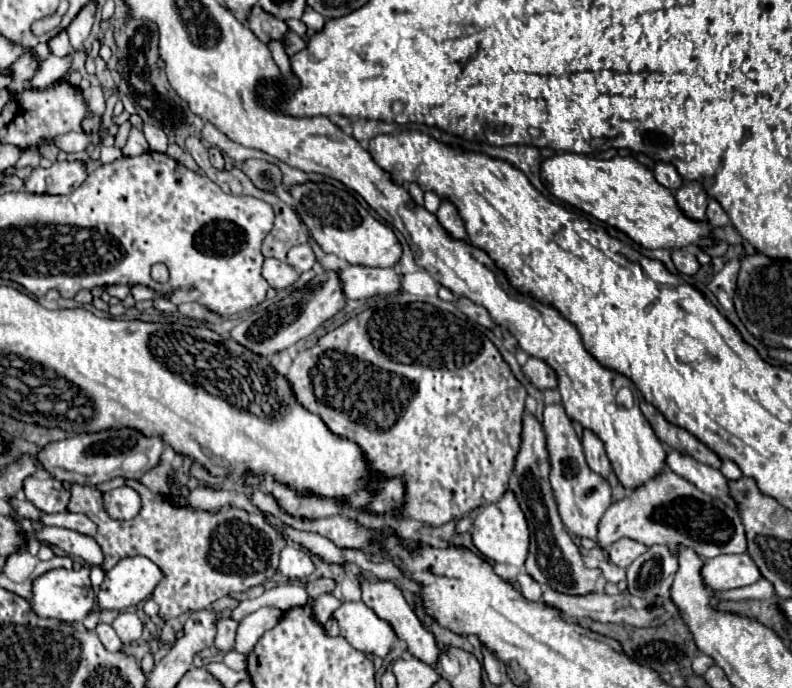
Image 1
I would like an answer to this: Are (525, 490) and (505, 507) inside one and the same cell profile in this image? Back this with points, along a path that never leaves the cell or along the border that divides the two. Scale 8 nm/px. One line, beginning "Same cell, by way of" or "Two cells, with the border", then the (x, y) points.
Two cells, with the border (509, 489), (514, 492), (518, 499), (518, 504), (522, 512), (524, 512), (530, 533), (529, 550), (523, 570)

